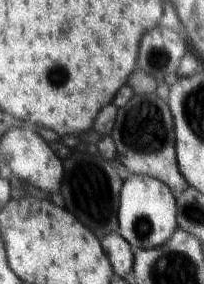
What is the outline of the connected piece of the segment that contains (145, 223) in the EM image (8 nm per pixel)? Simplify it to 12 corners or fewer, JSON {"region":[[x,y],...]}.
{"region":[[128,175],[119,234],[133,249],[177,231],[174,193],[159,179]]}

